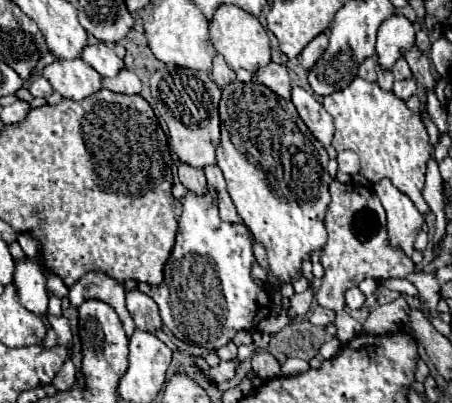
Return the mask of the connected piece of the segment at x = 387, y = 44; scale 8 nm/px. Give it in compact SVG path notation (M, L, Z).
M392 16L378 28L376 56L384 70L392 70L394 62L414 46L414 24L404 16Z

